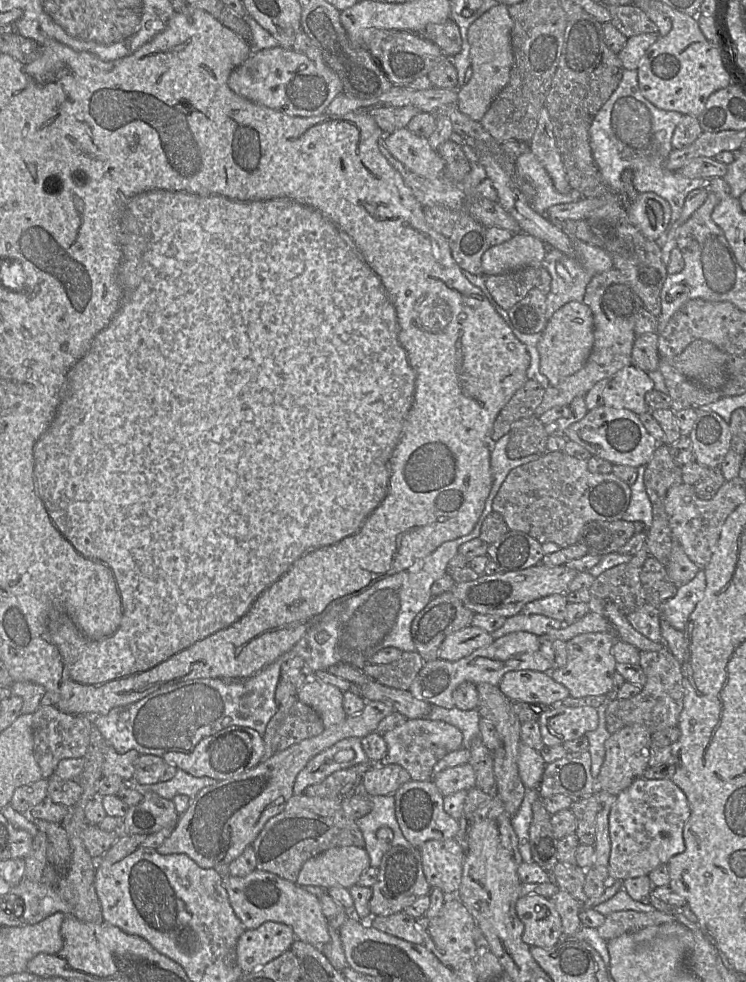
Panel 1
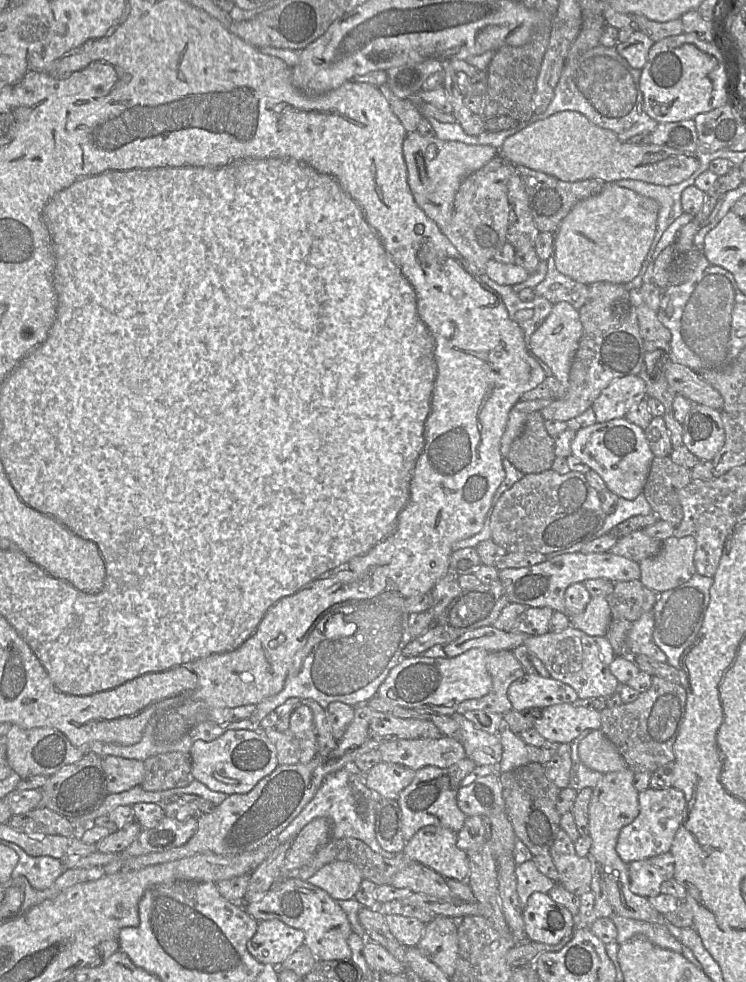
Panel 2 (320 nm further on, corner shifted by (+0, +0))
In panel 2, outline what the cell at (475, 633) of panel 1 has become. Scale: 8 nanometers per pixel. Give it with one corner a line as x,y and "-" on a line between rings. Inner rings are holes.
484,626
464,633
447,645
442,645
447,657
458,656
470,649
481,648
488,652
510,650
524,644
529,637
521,632
500,630
494,626

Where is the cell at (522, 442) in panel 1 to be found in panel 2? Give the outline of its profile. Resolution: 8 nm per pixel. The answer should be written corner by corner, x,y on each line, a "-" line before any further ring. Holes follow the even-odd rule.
540,412
527,416
523,432
511,444
508,460
524,474
535,474
552,468
555,442
544,425

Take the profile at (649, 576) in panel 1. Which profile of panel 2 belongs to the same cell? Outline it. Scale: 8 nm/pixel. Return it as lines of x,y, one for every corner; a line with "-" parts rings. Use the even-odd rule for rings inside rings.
639,579
616,582
614,584
614,590
609,596
611,620
612,618
623,618
629,620
630,622
634,622
644,613
652,611
657,599
658,594
645,587

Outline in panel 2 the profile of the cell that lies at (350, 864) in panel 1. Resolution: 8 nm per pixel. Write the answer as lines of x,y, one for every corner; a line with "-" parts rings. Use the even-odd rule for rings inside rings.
335,861
324,865
308,883
325,890
333,899
349,900
355,897
363,876
350,862

